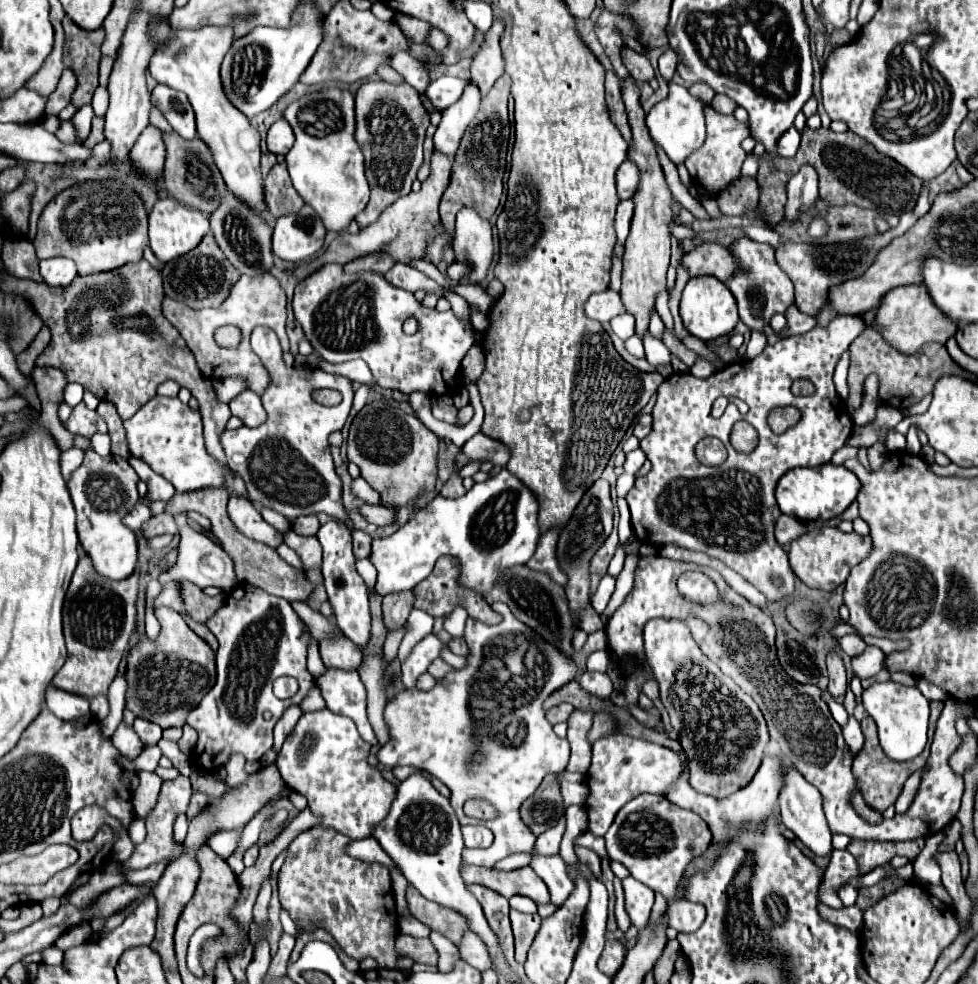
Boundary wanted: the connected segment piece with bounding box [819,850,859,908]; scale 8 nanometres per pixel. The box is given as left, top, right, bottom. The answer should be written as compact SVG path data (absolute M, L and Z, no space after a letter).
M833 850L831 862L825 870L825 880L821 884L821 902L831 908L843 908L841 902L837 902L837 888L845 882L849 882L853 876L859 876L857 862L847 850Z

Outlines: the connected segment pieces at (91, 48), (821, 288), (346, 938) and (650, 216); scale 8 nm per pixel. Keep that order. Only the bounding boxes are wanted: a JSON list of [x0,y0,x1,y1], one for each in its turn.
[[63,16,105,108],[777,212,917,316],[279,826,397,968],[621,76,673,336]]

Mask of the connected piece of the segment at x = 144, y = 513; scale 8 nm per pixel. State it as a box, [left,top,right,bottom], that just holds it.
[125,502,151,530]

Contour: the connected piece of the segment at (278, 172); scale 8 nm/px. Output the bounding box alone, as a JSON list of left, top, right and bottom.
[265,164,303,218]

